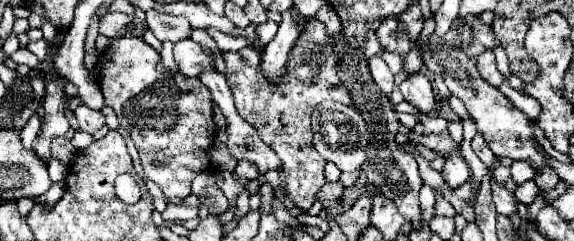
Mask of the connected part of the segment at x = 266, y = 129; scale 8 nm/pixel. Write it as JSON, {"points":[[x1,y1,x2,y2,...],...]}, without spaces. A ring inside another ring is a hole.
{"points":[[309,19,289,53,285,75,275,85,269,83,269,79,261,73,261,51,253,47,245,47,241,51,223,51,223,59,227,65,225,77,229,81,229,87,233,89,237,113,247,123,251,123,257,135,281,157,287,185,293,189,289,199,299,209,307,211,315,201,315,193,325,185,323,169,327,163,313,145,312,113,325,99,355,107,349,91,337,77,337,55,333,51,333,37,327,35,325,25,319,25,317,19]]}

